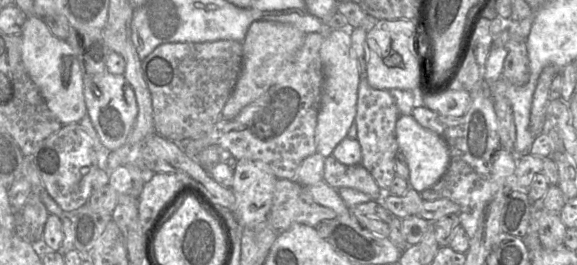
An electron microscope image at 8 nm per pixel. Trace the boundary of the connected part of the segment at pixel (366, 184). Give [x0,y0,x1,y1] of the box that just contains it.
[323,155,386,200]

